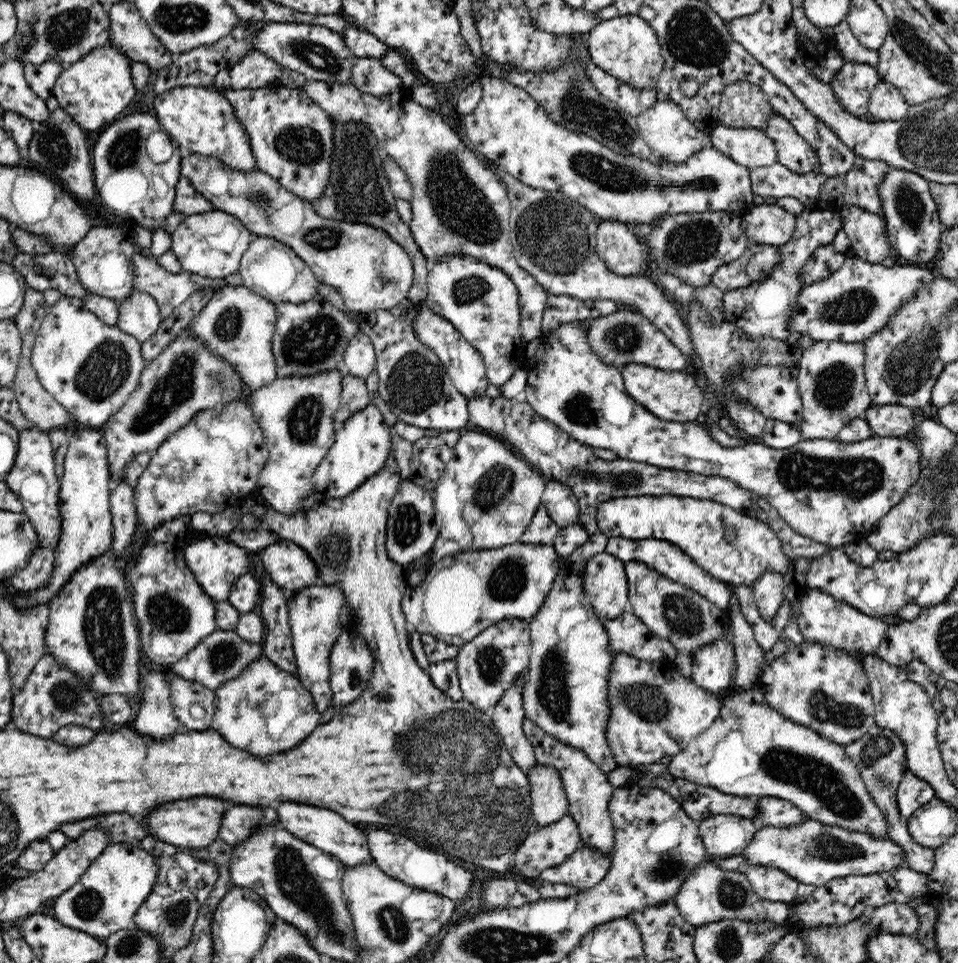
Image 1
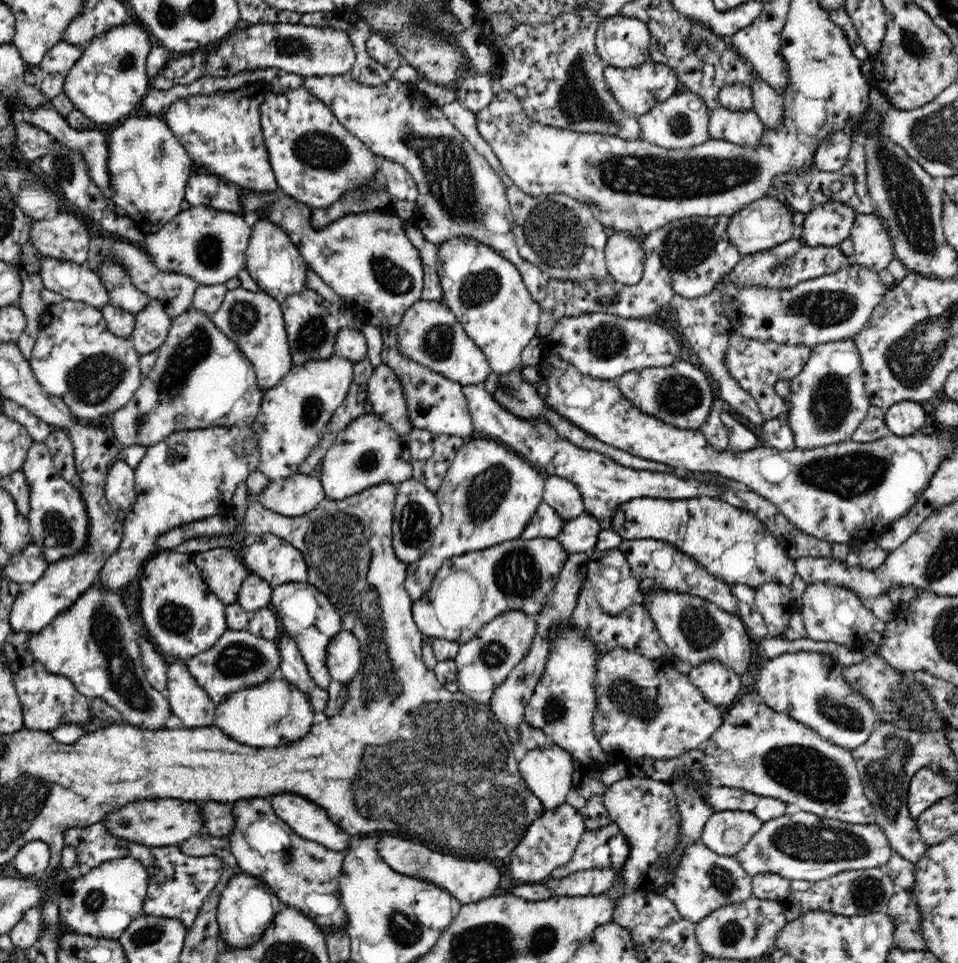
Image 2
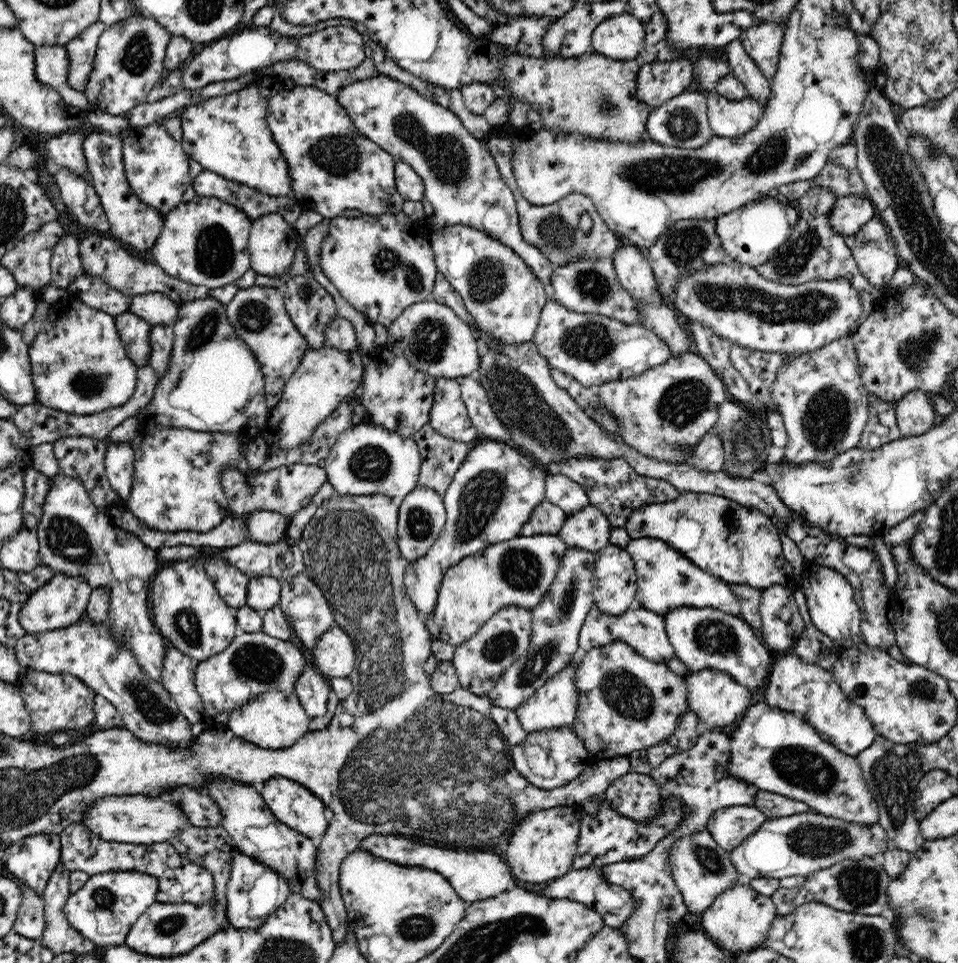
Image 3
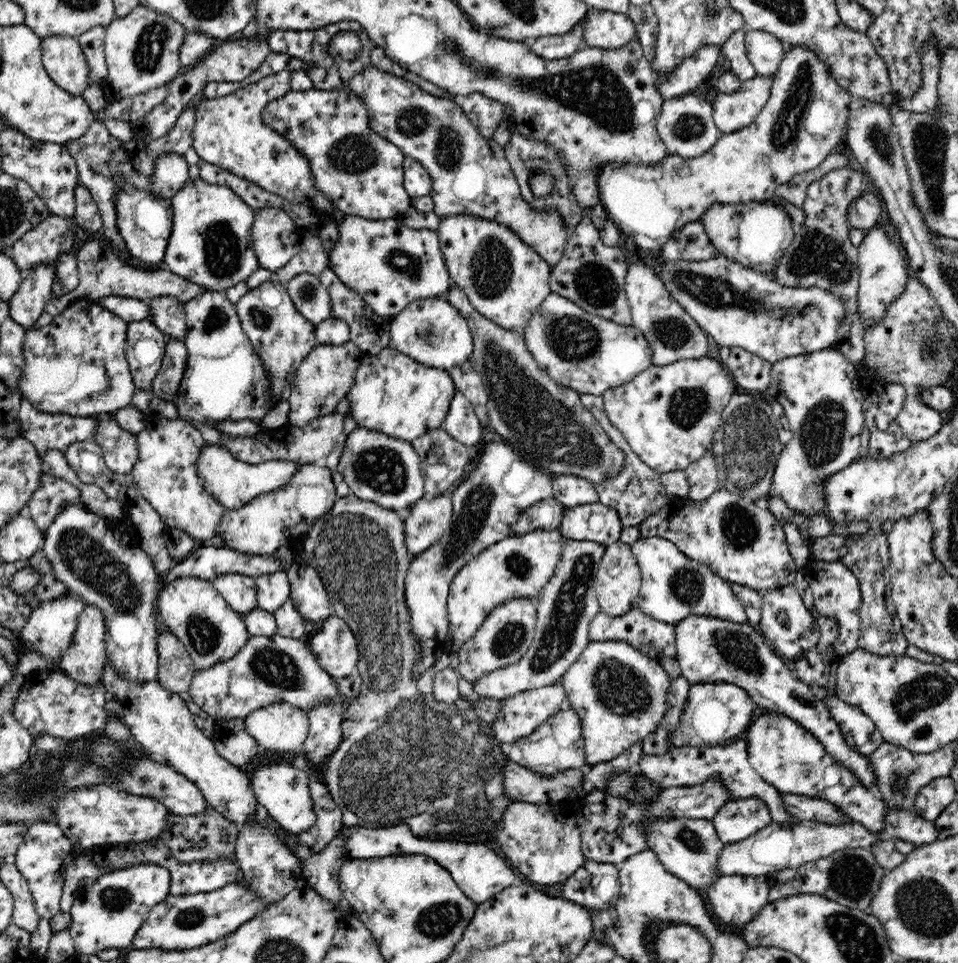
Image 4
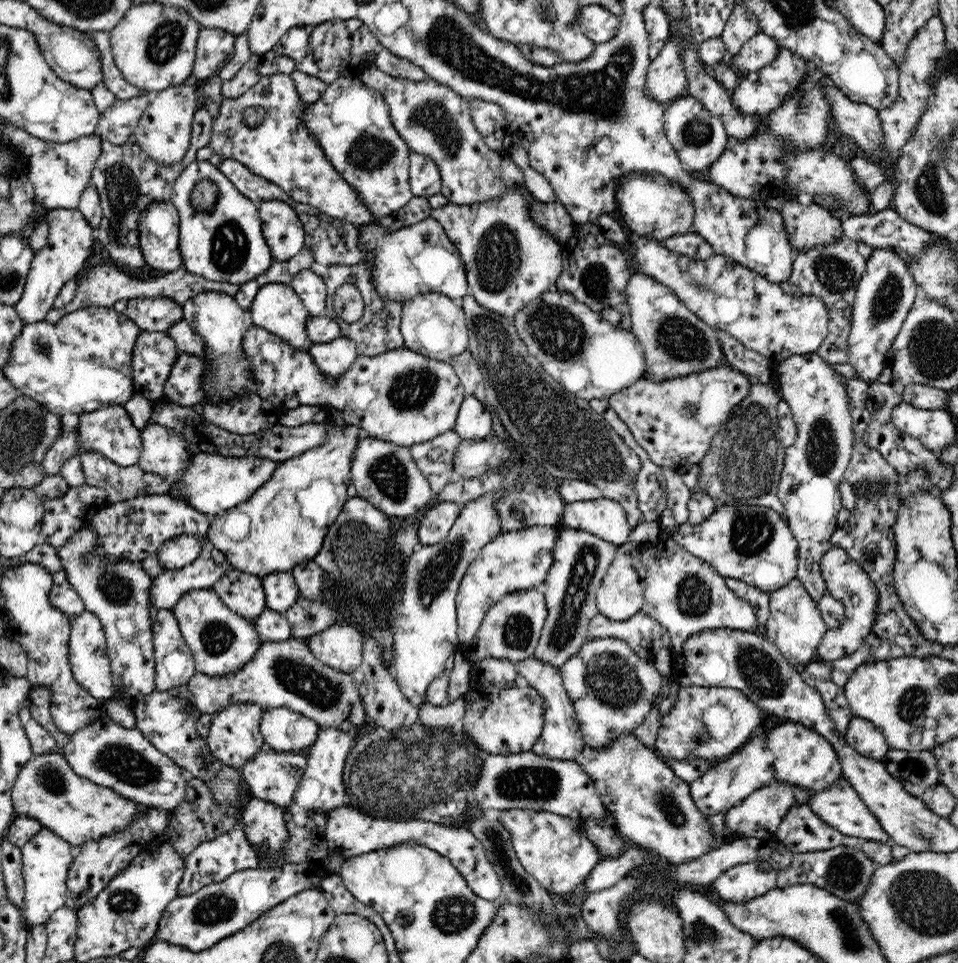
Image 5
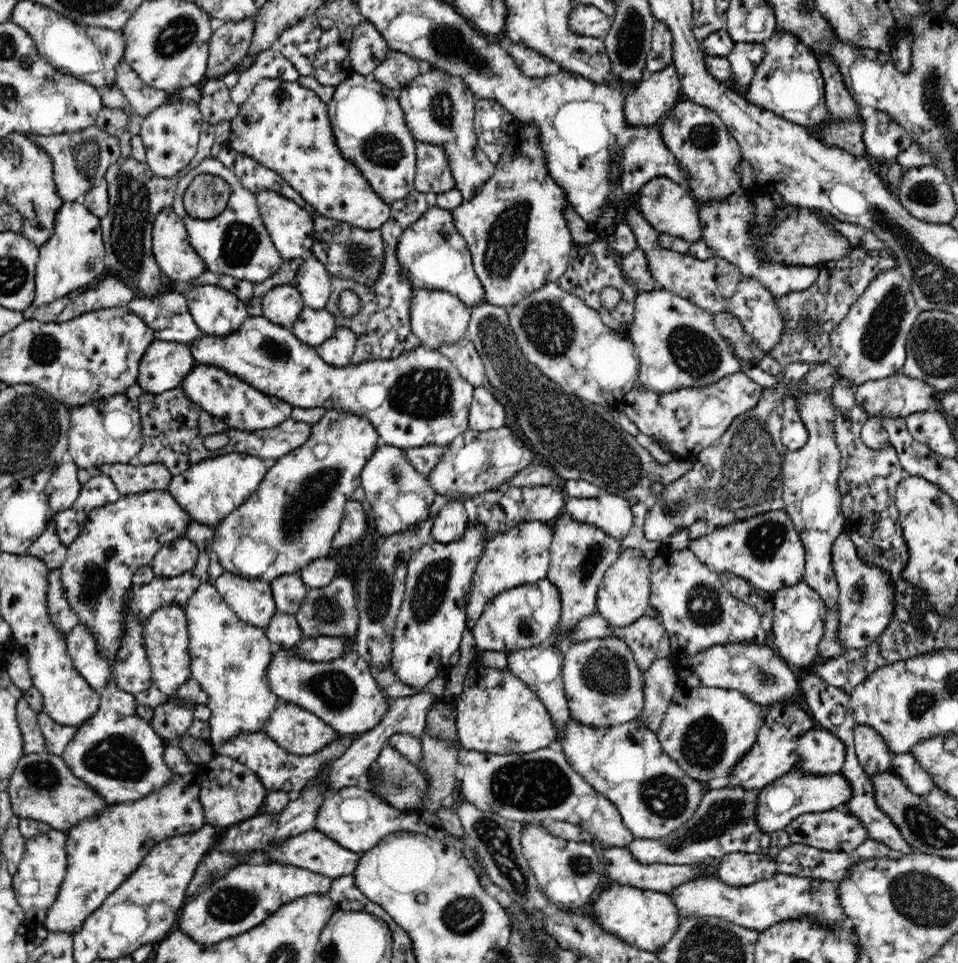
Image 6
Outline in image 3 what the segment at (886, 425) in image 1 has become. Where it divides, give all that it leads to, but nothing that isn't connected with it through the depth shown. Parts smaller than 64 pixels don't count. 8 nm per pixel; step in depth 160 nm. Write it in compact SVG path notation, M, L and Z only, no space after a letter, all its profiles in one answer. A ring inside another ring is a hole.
M912 391L896 403L896 424L902 437L918 436L936 424L932 396Z

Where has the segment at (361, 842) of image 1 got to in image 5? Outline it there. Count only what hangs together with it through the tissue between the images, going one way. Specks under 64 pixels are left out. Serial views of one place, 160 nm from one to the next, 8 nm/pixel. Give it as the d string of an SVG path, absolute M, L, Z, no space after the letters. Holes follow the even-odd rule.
M262 748L260 753L240 769L250 796L270 802L280 807L283 812L289 811L304 770L306 770L306 756L302 753L276 751L272 748Z

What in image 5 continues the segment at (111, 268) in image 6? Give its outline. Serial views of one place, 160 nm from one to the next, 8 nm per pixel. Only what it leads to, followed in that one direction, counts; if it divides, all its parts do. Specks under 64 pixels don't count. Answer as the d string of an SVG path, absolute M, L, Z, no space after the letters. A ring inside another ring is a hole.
M200 105L193 117L193 122L191 123L192 131L190 146L188 146L188 150L186 150L186 154L184 154L185 158L182 158L182 160L178 163L168 166L158 163L158 161L154 161L154 159L150 158L149 154L146 154L146 152L142 150L142 147L138 146L136 143L130 143L127 141L122 145L114 145L109 141L106 141L102 135L97 134L97 138L101 138L101 156L98 156L98 159L96 160L90 180L94 182L94 188L98 191L98 195L100 195L102 220L97 228L93 230L92 234L94 234L100 243L104 245L104 248L108 250L108 256L112 257L112 260L114 260L116 265L120 267L141 267L146 264L146 261L144 261L144 255L142 255L142 251L140 251L139 233L137 230L139 227L138 223L136 223L138 222L138 216L140 216L142 212L146 211L148 204L156 204L157 202L171 200L174 181L180 177L180 174L192 162L195 162L196 150L210 143L210 138L212 137L212 126L213 118L205 110L205 108Z

